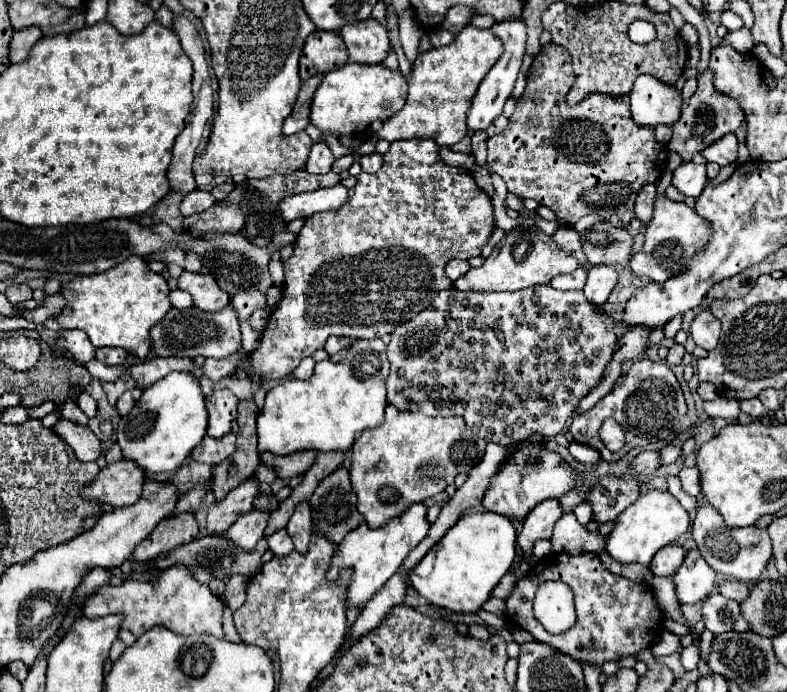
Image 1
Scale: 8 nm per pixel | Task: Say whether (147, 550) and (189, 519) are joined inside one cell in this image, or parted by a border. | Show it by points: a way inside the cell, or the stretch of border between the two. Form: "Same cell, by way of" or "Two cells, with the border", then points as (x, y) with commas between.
Same cell, by way of (171, 543)

